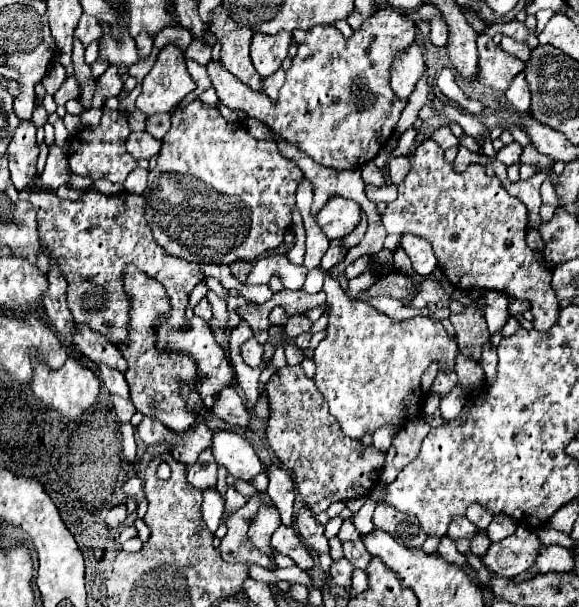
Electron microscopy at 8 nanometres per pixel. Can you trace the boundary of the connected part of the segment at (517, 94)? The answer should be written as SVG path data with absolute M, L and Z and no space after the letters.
M519 73L519 77L515 77L515 81L511 81L509 89L505 91L507 101L513 105L515 111L519 113L527 113L529 111L529 103L531 103L531 93L525 81L525 75Z

